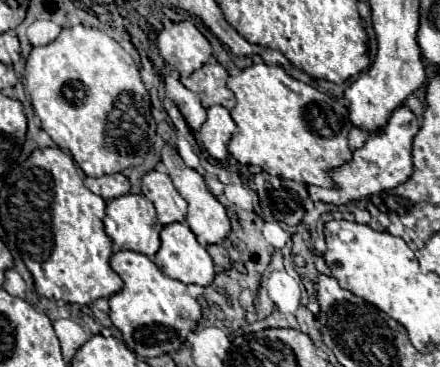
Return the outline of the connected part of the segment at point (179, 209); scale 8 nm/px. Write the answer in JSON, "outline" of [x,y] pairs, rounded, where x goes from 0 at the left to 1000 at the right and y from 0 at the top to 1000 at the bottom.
{"outline":[[[334,469],[325,480],[325,529],[348,550],[357,594],[370,616],[393,605],[420,605],[425,550],[398,518],[389,485],[375,469]]]}

